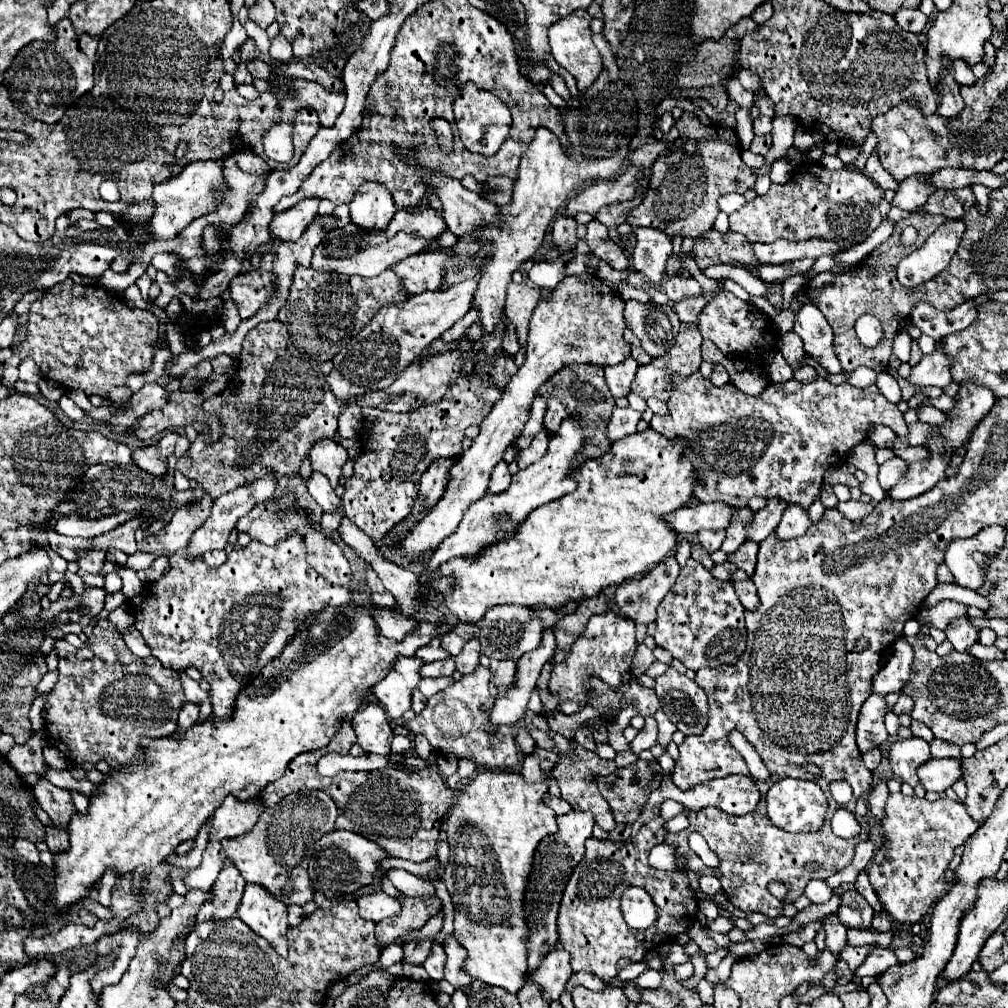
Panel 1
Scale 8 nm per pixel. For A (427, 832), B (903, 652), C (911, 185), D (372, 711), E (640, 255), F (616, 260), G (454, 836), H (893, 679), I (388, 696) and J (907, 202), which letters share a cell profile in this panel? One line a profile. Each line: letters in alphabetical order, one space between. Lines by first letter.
A
B H
C J
D
E
F
G
I

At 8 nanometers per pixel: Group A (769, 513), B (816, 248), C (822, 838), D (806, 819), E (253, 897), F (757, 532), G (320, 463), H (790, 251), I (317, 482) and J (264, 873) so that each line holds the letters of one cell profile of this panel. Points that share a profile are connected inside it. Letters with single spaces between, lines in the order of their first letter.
A F
B H
C
D
E
G
I
J

